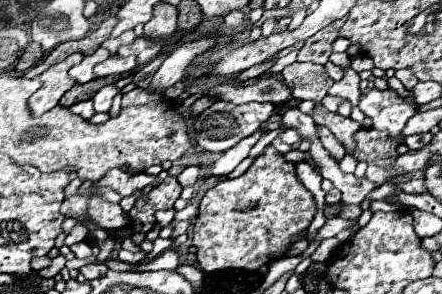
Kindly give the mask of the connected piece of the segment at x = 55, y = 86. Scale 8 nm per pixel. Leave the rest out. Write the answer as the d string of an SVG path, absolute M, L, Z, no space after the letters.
M71 54L67 56L63 62L47 68L39 80L43 82L43 86L29 98L29 110L31 114L39 116L49 112L53 106L59 104L61 96L75 86L75 80L69 76L69 68L75 66L77 62L83 60L83 54Z

